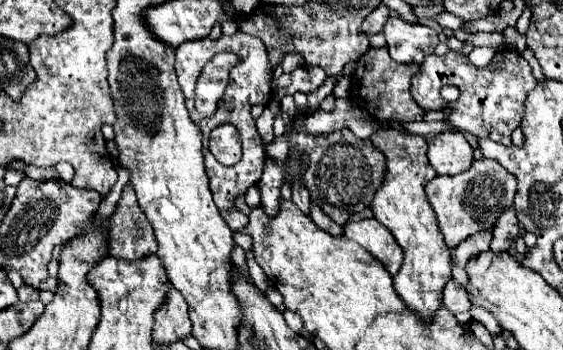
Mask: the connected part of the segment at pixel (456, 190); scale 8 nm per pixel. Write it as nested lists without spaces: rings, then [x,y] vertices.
[[[474,160],[472,166],[456,176],[436,176],[426,184],[426,198],[430,206],[436,210],[440,230],[446,232],[446,244],[456,246],[466,236],[482,230],[492,228],[498,214],[506,210],[506,206],[514,204],[516,194],[514,174],[504,170],[496,160]]]

